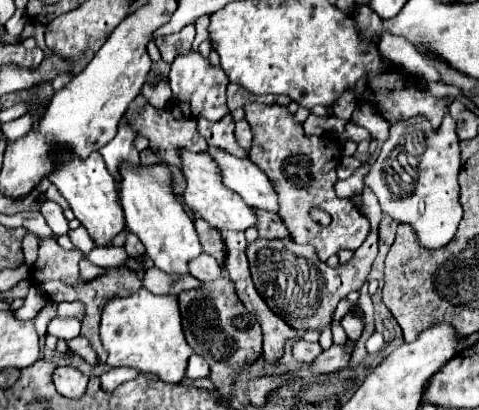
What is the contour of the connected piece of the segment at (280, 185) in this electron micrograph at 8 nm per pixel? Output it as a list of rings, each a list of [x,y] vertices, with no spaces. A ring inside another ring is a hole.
[[[246,104],[244,120],[250,124],[254,140],[248,158],[270,178],[280,200],[280,218],[284,220],[290,236],[296,244],[312,244],[322,262],[340,250],[356,250],[370,232],[368,218],[358,212],[348,198],[338,198],[334,192],[336,166],[340,152],[340,140],[336,136],[306,136],[302,126],[294,122],[294,116],[284,106]],[[330,140],[330,156],[328,156]],[[318,206],[332,216],[328,228],[320,228],[310,220],[310,208]]]

